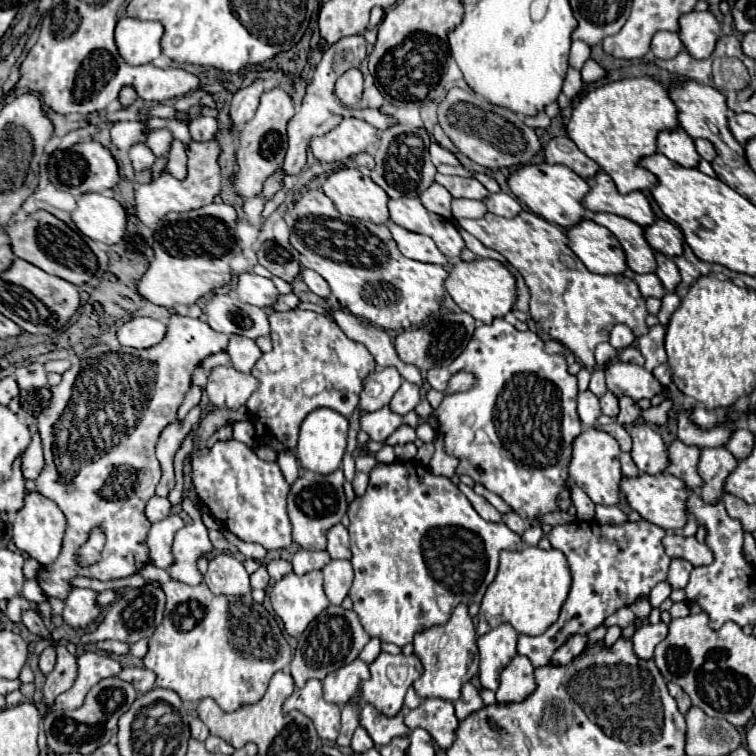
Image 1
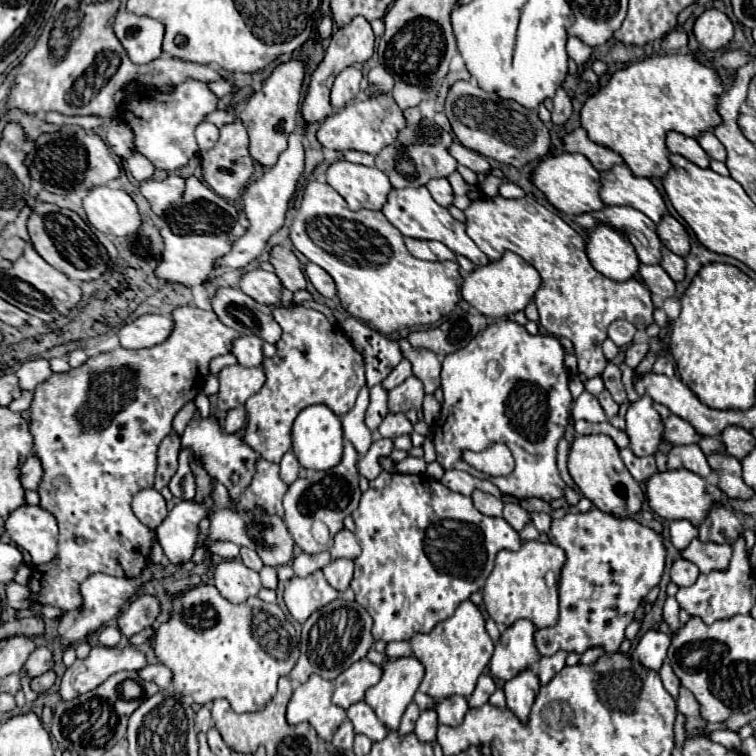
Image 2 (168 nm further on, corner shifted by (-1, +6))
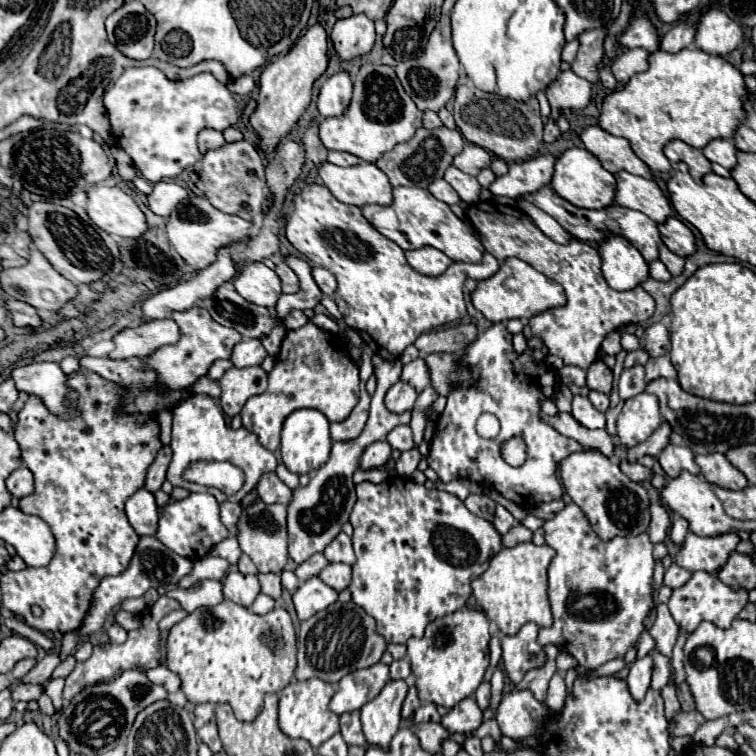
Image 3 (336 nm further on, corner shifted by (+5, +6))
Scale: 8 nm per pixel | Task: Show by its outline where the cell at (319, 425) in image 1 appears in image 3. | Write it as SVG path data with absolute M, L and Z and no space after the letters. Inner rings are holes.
M302 408L292 412L282 428L282 444L280 444L280 454L282 462L290 472L296 474L308 474L312 470L322 468L328 462L332 448L332 438L330 438L330 422L322 412L316 412L312 408Z

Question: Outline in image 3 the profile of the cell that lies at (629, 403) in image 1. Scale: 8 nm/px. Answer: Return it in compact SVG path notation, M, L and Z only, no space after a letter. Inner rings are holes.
M596 360L590 368L588 368L588 380L586 380L586 386L590 390L598 390L598 392L604 392L604 394L610 394L612 390L612 370L602 362L602 360Z

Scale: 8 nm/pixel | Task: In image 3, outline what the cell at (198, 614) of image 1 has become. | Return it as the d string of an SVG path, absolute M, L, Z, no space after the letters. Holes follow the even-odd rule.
M226 598L212 608L198 608L170 628L166 666L180 676L188 702L228 702L238 720L250 722L262 710L264 694L282 690L294 676L296 634L290 614L276 606L260 616Z

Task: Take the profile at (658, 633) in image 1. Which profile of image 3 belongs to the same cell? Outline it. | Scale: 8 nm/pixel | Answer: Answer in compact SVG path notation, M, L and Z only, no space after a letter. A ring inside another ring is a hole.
M646 654L644 658L636 658L630 664L630 672L628 672L628 686L630 686L630 694L634 696L634 700L642 700L646 690L650 688L650 674L652 674L652 656Z

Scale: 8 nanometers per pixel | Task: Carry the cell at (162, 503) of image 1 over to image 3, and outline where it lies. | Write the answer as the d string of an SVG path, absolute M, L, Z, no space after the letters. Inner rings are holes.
M140 488L126 502L126 516L138 536L154 536L158 530L158 506L152 492Z

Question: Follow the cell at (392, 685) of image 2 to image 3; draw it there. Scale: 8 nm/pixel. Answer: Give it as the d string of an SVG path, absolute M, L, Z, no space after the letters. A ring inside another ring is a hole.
M388 680L376 698L362 706L362 728L368 744L388 748L400 728L400 708L408 694L406 680Z

